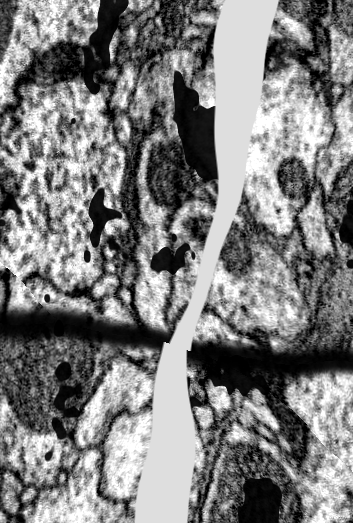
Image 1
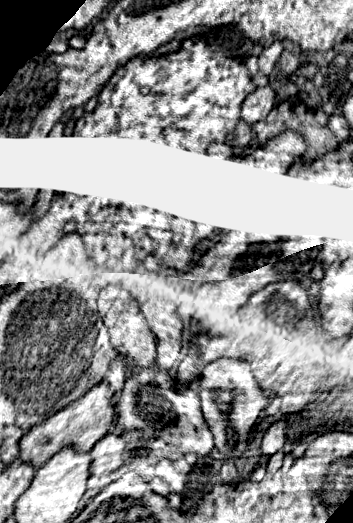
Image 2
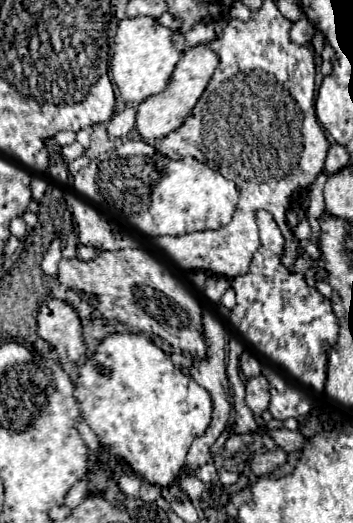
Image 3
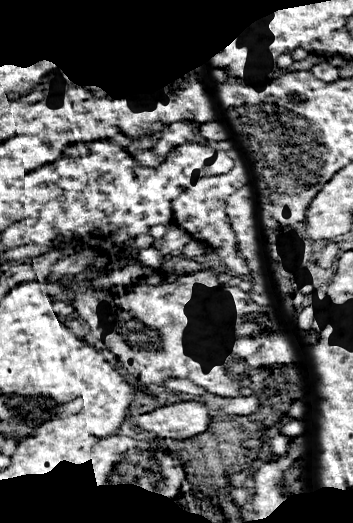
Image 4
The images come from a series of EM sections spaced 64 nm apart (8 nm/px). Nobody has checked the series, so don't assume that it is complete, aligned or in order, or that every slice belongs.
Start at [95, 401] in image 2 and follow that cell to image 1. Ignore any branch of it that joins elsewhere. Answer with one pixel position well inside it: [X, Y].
[123, 386]

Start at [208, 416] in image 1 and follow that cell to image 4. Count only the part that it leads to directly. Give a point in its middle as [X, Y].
[328, 257]

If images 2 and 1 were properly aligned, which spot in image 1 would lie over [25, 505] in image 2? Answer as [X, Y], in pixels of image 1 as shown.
[106, 485]

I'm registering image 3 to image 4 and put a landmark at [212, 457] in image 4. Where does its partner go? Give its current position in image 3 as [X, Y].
[13, 308]

